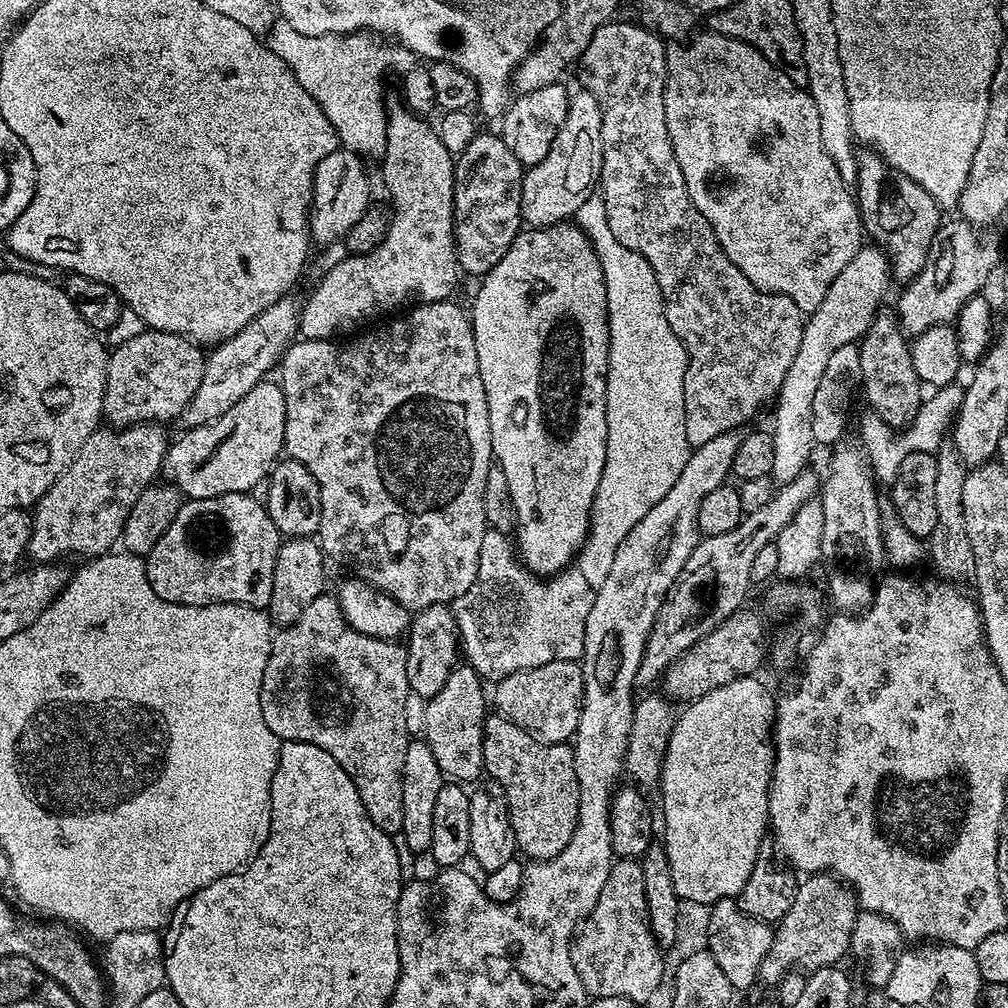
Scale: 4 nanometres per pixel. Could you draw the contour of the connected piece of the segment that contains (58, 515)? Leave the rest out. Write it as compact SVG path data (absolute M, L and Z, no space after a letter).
M145 422L142 424L131 424L129 428L101 426L97 428L94 434L90 434L90 438L86 438L86 442L82 446L82 450L76 455L76 461L63 472L54 482L54 486L50 486L48 493L34 506L34 511L32 512L32 533L30 534L27 555L29 557L33 556L33 561L36 562L60 562L63 561L63 556L95 558L111 553L117 547L118 541L123 537L126 518L130 514L130 506L134 506L134 502L138 502L138 494L142 494L142 490L146 490L148 485L153 483L161 475L164 458L168 455L168 449L170 447L170 439L168 440L167 434L164 433L164 428L165 425L160 422Z

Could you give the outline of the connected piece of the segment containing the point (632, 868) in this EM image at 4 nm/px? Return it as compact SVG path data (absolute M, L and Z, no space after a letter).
M620 858L612 865L612 873L606 882L606 886L602 890L602 894L598 898L598 902L594 906L588 919L581 923L572 943L572 961L574 962L574 970L578 970L578 978L582 982L585 993L589 997L595 998L597 996L605 996L606 998L626 998L633 1000L637 1006L644 1006L650 994L653 993L659 986L659 983L666 977L666 963L665 953L662 951L659 944L657 944L654 934L650 930L650 922L648 921L648 911L646 910L646 890L642 884L642 870L639 863L632 858Z

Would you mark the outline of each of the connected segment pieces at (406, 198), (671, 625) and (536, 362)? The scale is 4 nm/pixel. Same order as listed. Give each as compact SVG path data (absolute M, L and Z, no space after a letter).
M389 99L386 104L388 109L388 121L386 122L386 150L382 157L382 163L384 163L384 184L388 187L389 194L392 195L392 204L390 203L390 215L392 218L390 230L386 234L386 238L373 250L373 252L345 255L345 260L338 261L337 264L317 282L316 289L309 294L308 301L303 301L300 309L300 327L298 332L303 339L330 340L337 334L348 334L353 330L359 329L361 327L359 324L362 323L363 320L373 319L372 321L375 321L377 318L387 317L389 314L395 313L397 310L403 309L413 302L433 304L439 300L449 299L449 297L453 295L451 292L456 288L456 276L459 277L461 271L460 263L456 260L456 243L454 242L454 234L452 233L454 230L454 174L456 173L454 154L450 150L446 150L446 146L442 146L442 138L438 138L435 127L433 127L431 123L428 125L429 121L425 119L425 117L417 116L411 108L405 106L399 99L396 100Z
M805 470L788 484L779 485L776 493L770 498L770 502L766 502L766 506L762 506L762 510L747 513L740 524L734 526L734 530L730 530L727 534L703 537L698 542L698 546L694 546L694 554L690 554L690 558L686 558L686 566L682 566L674 586L668 591L668 596L662 602L662 606L654 618L654 626L648 635L646 650L642 654L642 666L638 666L638 674L636 675L637 685L641 689L651 689L648 687L655 680L657 683L663 677L664 671L682 653L691 650L694 642L698 642L706 634L710 634L726 618L730 618L735 612L739 612L745 607L744 599L748 596L748 588L753 587L750 578L750 565L754 563L754 557L758 554L758 550L762 550L762 546L775 541L782 526L786 526L786 522L790 522L790 518L794 518L794 514L798 514L800 507L819 493L821 483L819 475L815 476L812 470Z
M572 222L551 224L549 228L522 230L514 238L510 250L479 281L476 301L470 307L474 346L478 350L478 370L482 374L482 386L486 390L486 402L490 414L490 438L495 463L506 474L507 485L515 510L514 544L523 563L537 573L551 575L563 571L575 561L584 546L588 529L592 527L592 503L598 494L598 482L602 482L602 470L606 466L606 386L608 385L608 307L606 306L606 282L600 259L586 233Z

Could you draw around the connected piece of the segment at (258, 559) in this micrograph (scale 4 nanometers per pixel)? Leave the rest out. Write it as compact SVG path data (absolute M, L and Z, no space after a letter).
M231 492L205 500L185 499L174 522L158 538L154 550L144 561L154 594L171 604L205 608L211 604L235 604L246 608L267 609L273 589L274 566L282 537L270 518L267 507L255 501L249 493Z

